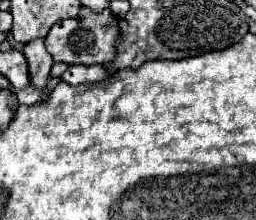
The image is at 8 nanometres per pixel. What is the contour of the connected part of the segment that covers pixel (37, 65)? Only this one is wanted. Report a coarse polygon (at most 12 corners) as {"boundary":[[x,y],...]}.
{"boundary":[[43,40],[23,46],[31,86],[47,82],[53,58]]}

